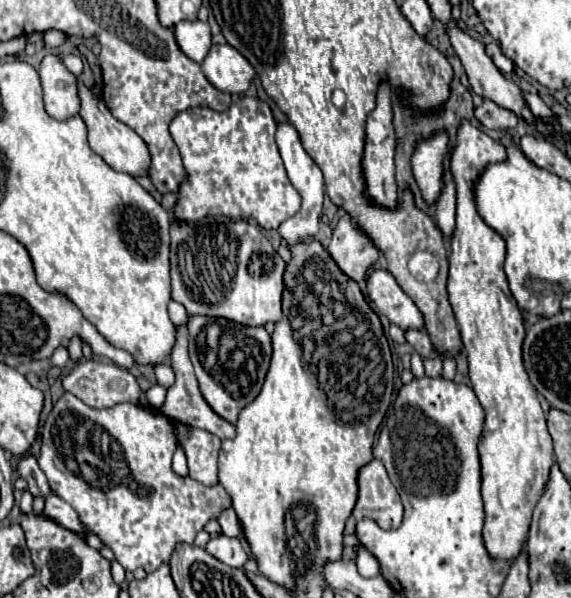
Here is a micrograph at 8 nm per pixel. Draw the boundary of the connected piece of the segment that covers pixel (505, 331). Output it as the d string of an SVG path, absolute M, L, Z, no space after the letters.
M467 121L461 123L457 133L457 145L451 151L451 173L457 187L457 225L449 239L449 303L453 307L455 319L461 329L463 347L469 361L469 379L473 383L473 391L479 399L479 403L485 409L485 427L479 439L479 459L481 459L481 493L485 503L485 527L483 527L483 541L485 549L495 561L515 561L519 553L523 551L527 543L531 513L539 501L539 497L545 493L551 467L555 465L555 453L553 453L553 441L545 425L545 413L539 405L537 391L529 381L529 375L525 371L523 359L521 359L521 345L525 339L525 325L519 307L515 305L515 299L511 297L507 277L503 271L505 263L505 241L503 237L491 229L479 215L475 207L475 195L473 187L479 179L479 175L485 171L491 163L503 163L507 161L507 149L499 141L493 141L483 131L475 129Z

